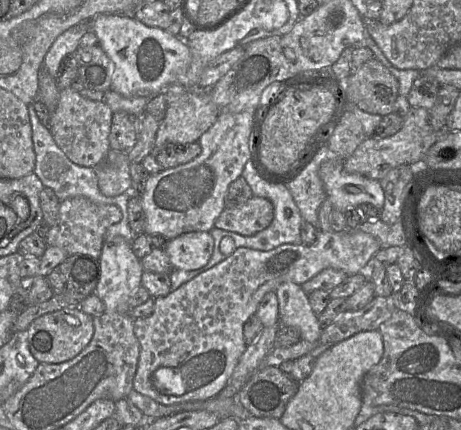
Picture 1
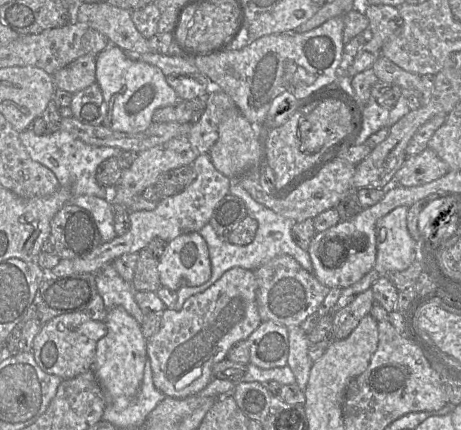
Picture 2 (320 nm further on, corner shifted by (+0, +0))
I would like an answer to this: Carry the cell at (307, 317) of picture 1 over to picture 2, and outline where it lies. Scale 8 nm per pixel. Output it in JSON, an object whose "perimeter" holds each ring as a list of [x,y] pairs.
{"perimeter":[[[289,326],[289,355],[287,365],[292,370],[299,388],[305,391],[314,362],[308,356],[308,334],[300,326]]]}

